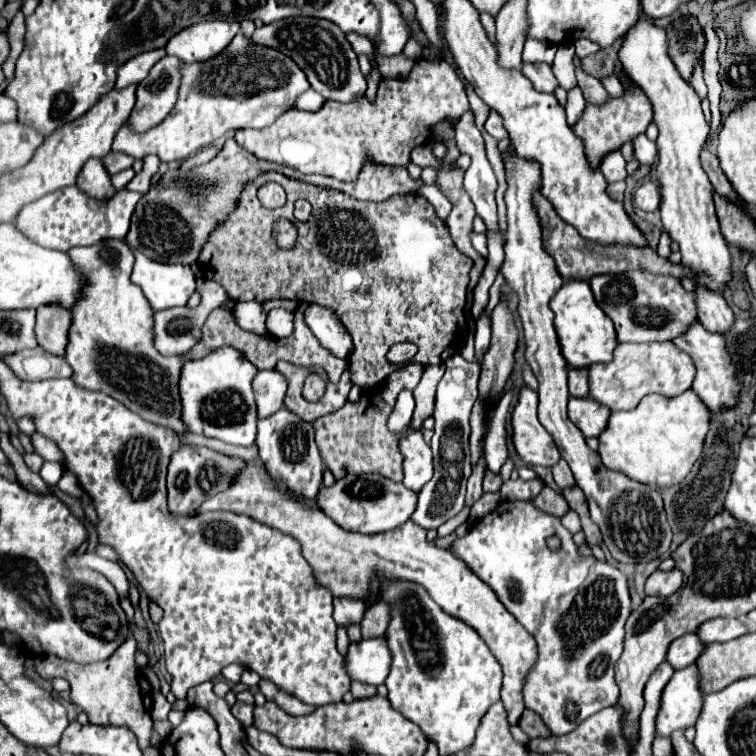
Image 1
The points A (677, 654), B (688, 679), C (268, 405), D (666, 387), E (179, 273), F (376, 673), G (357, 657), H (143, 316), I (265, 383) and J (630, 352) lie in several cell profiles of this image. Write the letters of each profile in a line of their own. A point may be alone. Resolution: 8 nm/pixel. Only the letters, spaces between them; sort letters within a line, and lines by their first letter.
A
B
C I
D J
E
F G
H

